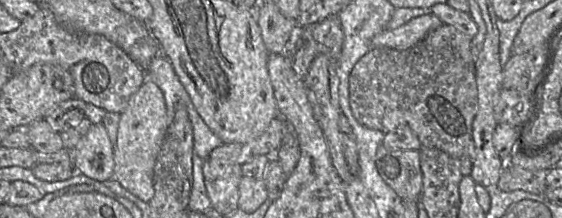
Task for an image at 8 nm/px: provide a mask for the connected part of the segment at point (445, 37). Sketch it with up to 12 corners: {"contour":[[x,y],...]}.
{"contour":[[442,24],[349,75],[362,125],[475,152],[472,38]]}

